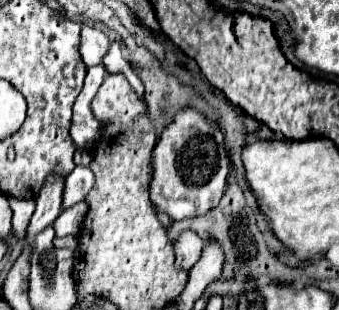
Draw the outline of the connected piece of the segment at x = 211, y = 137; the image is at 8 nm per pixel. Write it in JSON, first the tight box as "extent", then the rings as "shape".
{"extent":[151,107,229,219],"shape":[[[195,107],[179,109],[165,125],[151,159],[151,201],[171,219],[203,215],[217,207],[229,177],[229,153],[223,133]]]}

